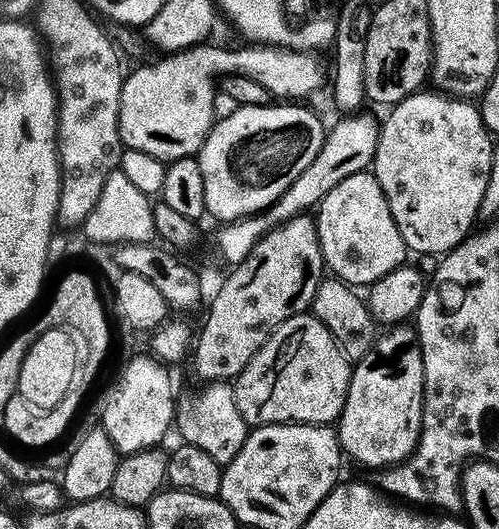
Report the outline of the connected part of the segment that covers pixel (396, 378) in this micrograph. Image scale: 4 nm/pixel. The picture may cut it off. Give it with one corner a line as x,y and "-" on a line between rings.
404,322
386,329
376,339
367,354
353,364
349,394
345,398
343,413
337,421
339,446
344,457
356,460
363,468
378,470
391,468
407,460
417,446
421,432
423,413
423,351
419,345
419,334
410,323

